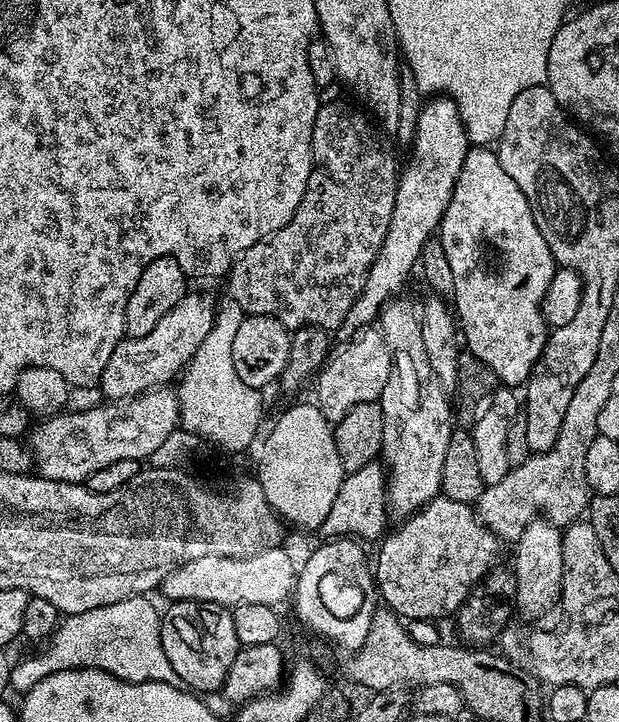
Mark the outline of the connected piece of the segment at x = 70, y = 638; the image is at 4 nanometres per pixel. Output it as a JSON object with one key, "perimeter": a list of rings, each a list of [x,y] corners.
{"perimeter":[[[147,595],[131,596],[122,602],[110,602],[110,606],[98,606],[98,610],[64,616],[59,628],[43,645],[44,652],[26,657],[21,664],[12,664],[11,691],[28,693],[52,672],[71,668],[97,668],[131,684],[153,680],[181,687],[174,666],[170,666],[170,658],[166,658],[166,650],[162,650],[161,613],[156,613],[155,606],[148,600],[151,599]]]}

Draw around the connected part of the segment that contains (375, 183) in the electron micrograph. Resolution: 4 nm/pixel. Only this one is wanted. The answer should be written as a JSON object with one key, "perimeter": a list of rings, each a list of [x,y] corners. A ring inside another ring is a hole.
{"perimeter":[[[321,103],[318,118],[314,118],[312,173],[306,194],[302,194],[302,202],[298,210],[294,210],[294,218],[290,218],[282,230],[250,246],[250,250],[233,262],[227,274],[231,303],[239,306],[241,313],[269,316],[282,322],[282,326],[289,330],[304,328],[308,324],[336,330],[362,293],[371,264],[390,228],[398,160],[396,164],[396,156],[388,145],[389,137],[359,107],[356,108],[348,104]]]}

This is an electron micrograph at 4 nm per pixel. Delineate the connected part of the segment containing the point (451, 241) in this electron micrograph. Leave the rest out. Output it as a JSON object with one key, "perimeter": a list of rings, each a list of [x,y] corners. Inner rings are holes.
{"perimeter":[[[469,147],[466,162],[462,162],[461,173],[453,188],[452,201],[441,218],[438,239],[442,242],[442,250],[446,250],[450,270],[454,273],[454,311],[467,351],[486,362],[486,366],[490,366],[490,370],[494,370],[500,379],[501,385],[527,385],[528,377],[544,353],[550,335],[542,309],[544,295],[558,265],[546,238],[542,238],[542,230],[538,230],[538,222],[534,222],[526,194],[522,194],[518,182],[502,170],[502,162],[491,147]]]}

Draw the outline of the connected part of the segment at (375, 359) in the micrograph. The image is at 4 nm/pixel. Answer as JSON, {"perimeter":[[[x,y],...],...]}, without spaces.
{"perimeter":[[[379,327],[361,329],[353,338],[329,355],[325,365],[315,377],[314,403],[329,422],[346,418],[354,406],[371,400],[379,401],[382,390],[390,378],[392,355],[386,346],[386,338]]]}

